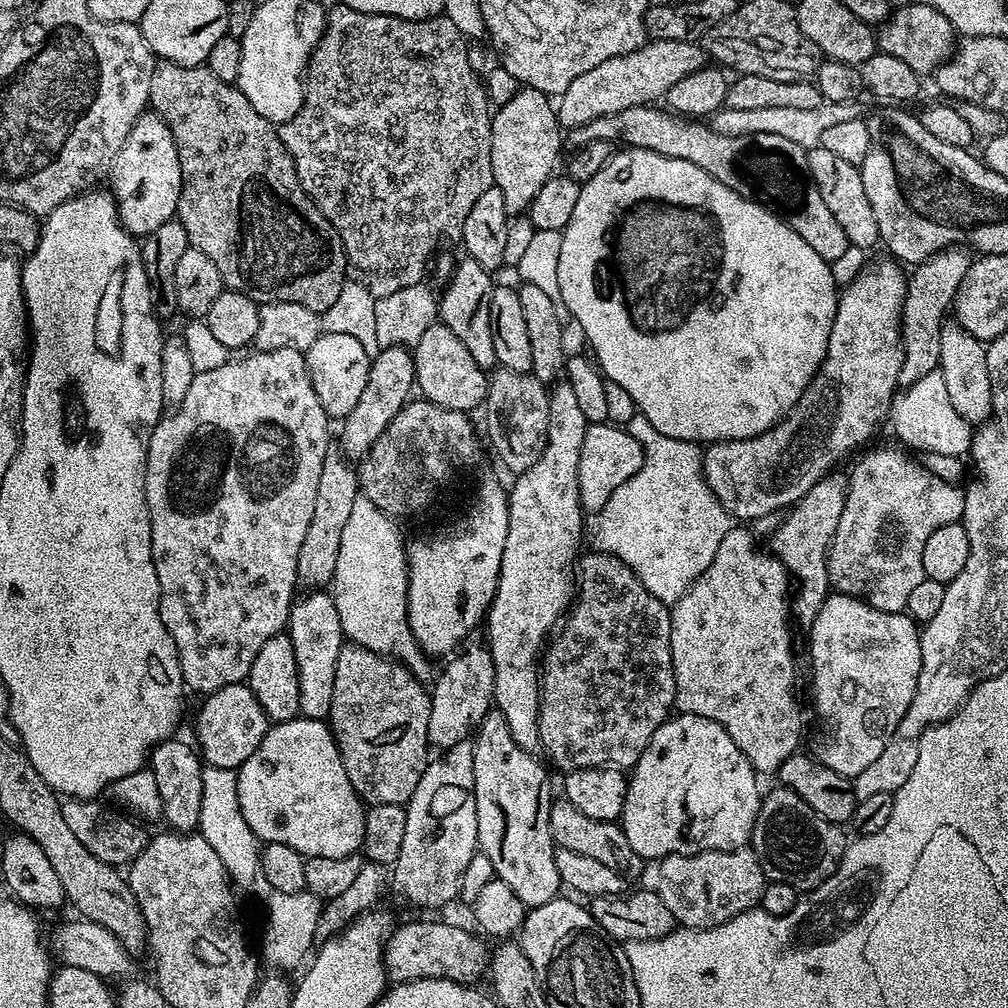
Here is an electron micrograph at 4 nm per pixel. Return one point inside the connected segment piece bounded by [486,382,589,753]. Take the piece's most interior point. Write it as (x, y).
(536, 586)

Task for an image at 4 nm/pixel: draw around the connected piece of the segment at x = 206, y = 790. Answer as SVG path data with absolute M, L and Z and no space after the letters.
M202 767L202 814L200 815L199 835L210 842L210 847L218 858L222 858L224 871L231 883L245 893L250 888L260 888L260 849L262 841L246 826L242 810L238 806L238 786L236 772L230 768Z

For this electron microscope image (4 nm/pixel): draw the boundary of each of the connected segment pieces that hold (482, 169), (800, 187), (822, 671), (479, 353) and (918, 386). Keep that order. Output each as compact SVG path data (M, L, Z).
M342 2L337 3L337 8L329 7L326 12L326 19L324 22L324 33L318 42L318 46L312 51L312 57L308 60L308 67L306 69L306 79L304 81L304 101L298 110L298 114L294 114L294 118L290 118L286 123L279 125L278 131L280 134L280 141L286 146L286 150L290 154L290 158L296 167L296 173L300 179L300 185L304 188L304 192L311 200L318 206L318 210L330 222L330 226L338 234L338 238L344 247L344 257L348 263L348 276L354 283L361 284L365 290L371 294L372 297L382 297L397 293L398 290L404 290L407 287L414 286L421 283L425 279L424 271L429 271L430 261L433 259L436 247L439 246L440 240L444 240L447 236L461 235L464 223L466 222L466 214L470 214L471 208L474 207L474 202L478 202L478 197L486 194L486 190L494 187L492 183L492 163L490 162L490 142L492 141L492 112L490 111L490 101L485 88L480 80L476 77L476 72L472 69L472 60L468 57L469 41L465 39L464 35L459 32L454 23L450 22L450 18L441 14L438 16L431 16L428 20L407 20L406 18L398 18L397 16L387 16L386 14L374 14L373 12L359 12L350 6L346 6Z
M652 104L632 106L630 109L620 110L618 113L595 118L593 121L587 122L586 125L571 129L566 136L567 143L569 140L572 143L571 147L578 149L584 144L599 140L613 142L625 140L623 142L625 145L685 160L702 170L706 170L706 174L710 174L718 182L722 182L722 186L734 190L742 198L763 204L782 223L790 226L790 230L794 230L794 234L798 234L798 238L802 238L802 242L806 242L806 246L810 246L810 250L814 250L814 254L818 254L818 258L831 262L841 258L842 254L846 252L849 246L846 233L843 232L842 226L838 226L834 214L830 214L830 209L827 208L826 201L823 200L818 186L814 186L814 178L808 169L806 150L802 146L798 146L798 142L790 142L787 138L781 138L778 135L727 136L711 126L703 128L700 125L703 123L689 122L685 117L678 116L671 110L658 107L660 106Z
M829 595L812 625L812 670L820 715L818 759L849 778L875 762L891 741L918 686L921 629L904 612L883 612L853 596Z
M467 258L461 259L452 269L452 275L447 281L448 289L438 300L438 316L447 328L452 331L454 338L470 350L474 362L485 370L492 370L497 367L496 355L494 354L494 334L490 326L490 298L494 287L494 276L478 266L478 262Z
M938 370L930 374L922 374L918 382L907 385L893 399L890 409L891 424L897 438L901 440L897 441L917 453L933 452L964 458L972 451L973 425L968 424L966 418L958 414L958 410L954 410L954 405L950 402L950 394L946 390L946 381Z

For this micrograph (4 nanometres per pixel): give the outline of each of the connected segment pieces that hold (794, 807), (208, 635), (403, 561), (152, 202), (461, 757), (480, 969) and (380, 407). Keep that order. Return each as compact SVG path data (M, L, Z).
M776 786L769 796L767 793L760 801L756 831L752 834L750 847L769 881L786 882L786 886L794 886L797 892L803 894L822 886L826 878L835 874L844 857L844 831L841 825L822 818L822 814L802 802L794 790Z
M289 348L273 352L256 350L253 353L253 356L236 360L233 364L221 362L218 370L197 372L194 382L190 382L190 390L186 390L186 398L182 398L179 408L156 423L148 443L144 489L152 527L154 570L160 587L160 617L176 647L185 689L192 691L193 688L199 694L247 681L250 666L254 666L254 658L258 658L258 650L262 650L270 638L285 631L298 589L298 550L302 550L302 538L306 538L306 530L310 527L314 497L318 495L318 477L322 475L322 462L330 447L330 417L322 410L318 394L314 394L305 353Z
M363 494L354 498L350 518L342 529L342 546L338 546L338 566L334 566L330 591L336 603L338 618L342 618L344 635L351 643L359 644L371 652L378 652L385 658L395 658L413 676L420 678L427 670L429 661L425 653L420 651L408 625L408 553L406 540L400 537L396 524L397 521L378 510L378 506L370 502L370 498Z
M146 110L134 122L122 150L114 158L110 169L110 191L116 201L116 212L125 230L143 238L158 226L173 219L182 194L182 170L178 150L166 122L155 112Z
M468 740L458 742L443 753L441 760L433 759L418 782L418 790L406 805L406 834L402 837L402 851L390 872L390 880L412 904L420 908L440 908L454 901L460 894L460 879L470 866L470 858L478 851L478 818L476 817L476 795L474 794L474 758L472 744Z
M412 920L401 928L400 925L393 927L384 946L387 979L404 984L407 980L438 978L452 980L456 984L475 985L475 980L489 971L490 948L483 944L485 941L475 931L472 932L455 928L452 924L435 924L432 920Z
M390 346L381 348L380 353L372 358L370 374L366 378L366 390L362 390L362 398L358 398L354 410L343 417L340 428L340 441L338 447L349 461L359 462L363 460L365 454L370 450L374 442L390 426L392 419L404 409L409 403L414 392L416 382L416 370L412 361L412 352L407 347Z

